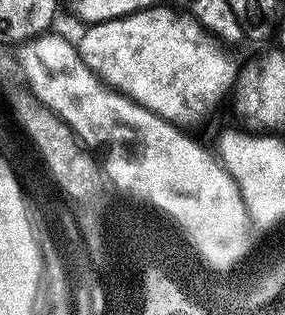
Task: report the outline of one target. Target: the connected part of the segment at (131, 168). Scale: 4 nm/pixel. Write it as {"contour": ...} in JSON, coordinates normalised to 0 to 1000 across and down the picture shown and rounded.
{"contour":[[[161,102],[133,121],[112,121],[56,162],[88,229],[84,257],[137,321],[175,343],[179,356],[228,365],[235,394],[288,454],[365,467],[361,498],[382,508],[382,549],[411,587],[484,625],[575,651],[579,667],[632,692],[635,711],[663,730],[681,768],[702,784],[705,806],[730,819],[733,835],[758,848],[814,844],[835,829],[860,794],[874,790],[884,737],[863,689],[874,663],[818,562],[789,543],[789,524],[744,473],[733,476],[705,451],[688,451],[663,425],[646,425],[632,397],[589,387],[544,356],[502,343],[484,324],[393,286],[379,267],[344,248],[340,232],[284,187],[284,162],[228,121],[189,102]]]}

